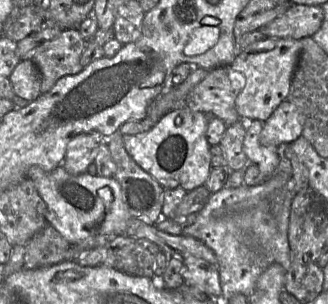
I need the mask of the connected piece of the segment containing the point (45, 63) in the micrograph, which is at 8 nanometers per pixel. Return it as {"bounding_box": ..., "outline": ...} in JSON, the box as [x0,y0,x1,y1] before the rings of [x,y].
{"bounding_box":[32,28,87,93],"outline":[[[77,28],[63,30],[52,40],[38,44],[32,57],[40,75],[40,92],[46,93],[62,77],[79,73],[81,55],[87,46]]]}

